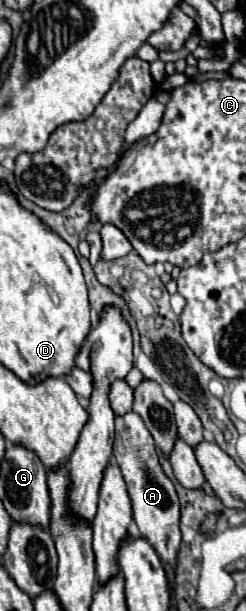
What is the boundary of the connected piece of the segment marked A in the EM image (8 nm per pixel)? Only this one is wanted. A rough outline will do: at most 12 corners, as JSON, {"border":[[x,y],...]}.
{"border":[[136,412],[116,418],[114,460],[134,522],[170,588],[180,502]]}

